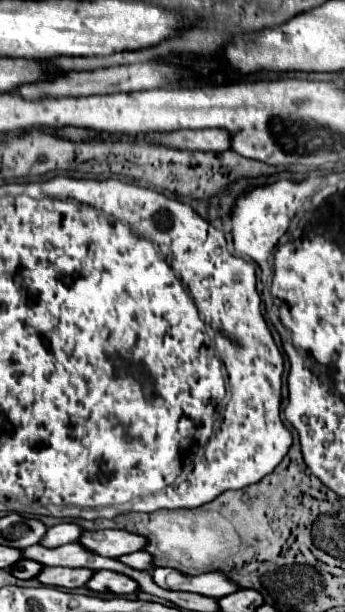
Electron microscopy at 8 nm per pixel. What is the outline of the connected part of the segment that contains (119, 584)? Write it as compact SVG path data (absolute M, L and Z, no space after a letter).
M103 569L103 571L97 571L89 583L87 583L89 589L93 591L113 591L117 595L127 595L127 593L133 593L139 589L139 583L123 573L117 573L117 571L109 571L109 569Z

